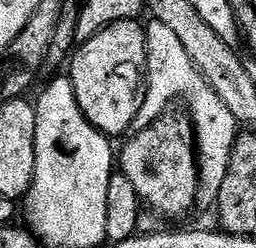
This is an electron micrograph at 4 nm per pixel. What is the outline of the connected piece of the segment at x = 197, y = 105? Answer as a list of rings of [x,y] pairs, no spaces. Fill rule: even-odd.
[[[153,23],[147,29],[147,95],[141,104],[139,115],[135,115],[133,129],[151,127],[155,119],[159,119],[170,108],[172,101],[185,97],[187,112],[193,118],[195,144],[199,154],[199,172],[201,174],[202,202],[216,202],[219,187],[223,187],[223,178],[227,175],[227,167],[231,163],[231,151],[239,136],[239,126],[235,115],[227,111],[223,101],[215,95],[215,91],[195,67],[195,63],[187,51],[183,51],[183,43],[175,35],[175,31]]]

